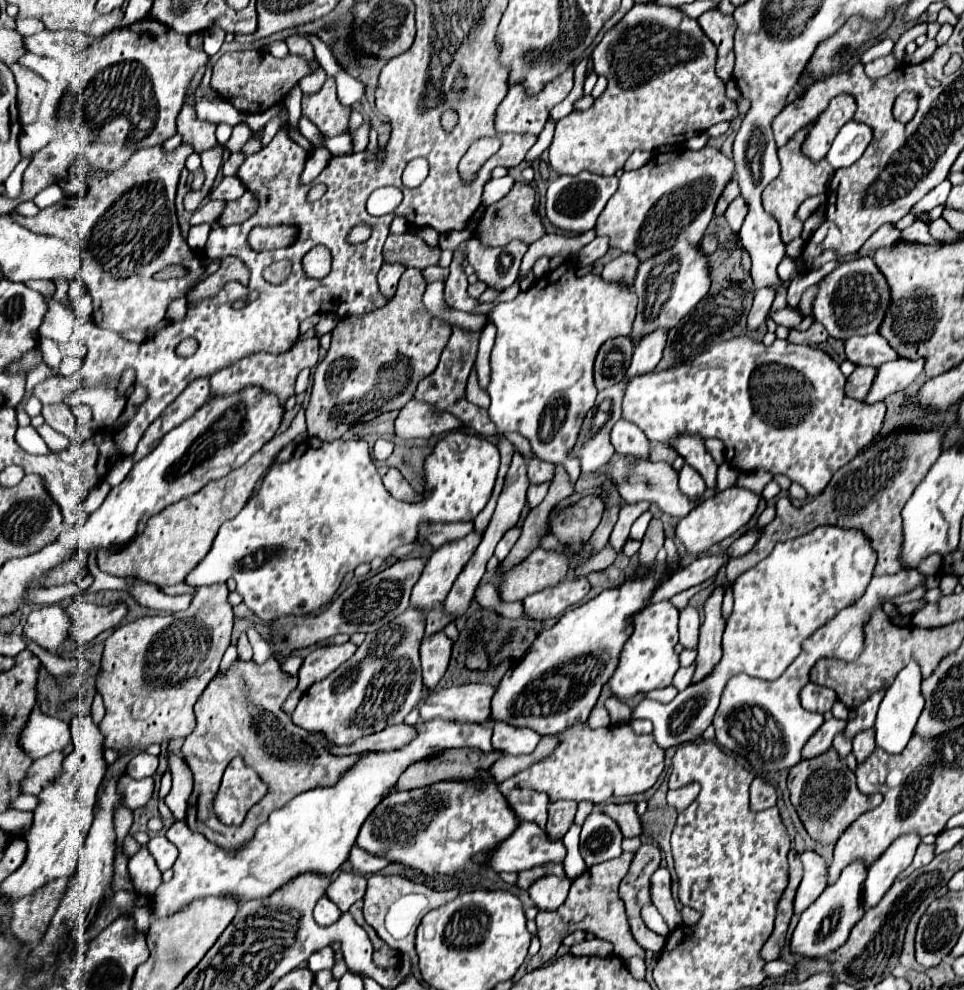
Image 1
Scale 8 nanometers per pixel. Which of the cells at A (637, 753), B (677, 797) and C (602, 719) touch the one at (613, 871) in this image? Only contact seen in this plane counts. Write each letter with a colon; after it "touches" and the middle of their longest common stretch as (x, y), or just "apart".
A: apart
B: apart
C: apart

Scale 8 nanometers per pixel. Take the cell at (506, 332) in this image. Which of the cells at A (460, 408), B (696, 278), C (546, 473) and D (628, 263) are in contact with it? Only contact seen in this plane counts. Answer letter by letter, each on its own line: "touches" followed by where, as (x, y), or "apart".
A: touches (492, 423)
B: touches (635, 309)
C: touches (544, 460)
D: touches (615, 282)

